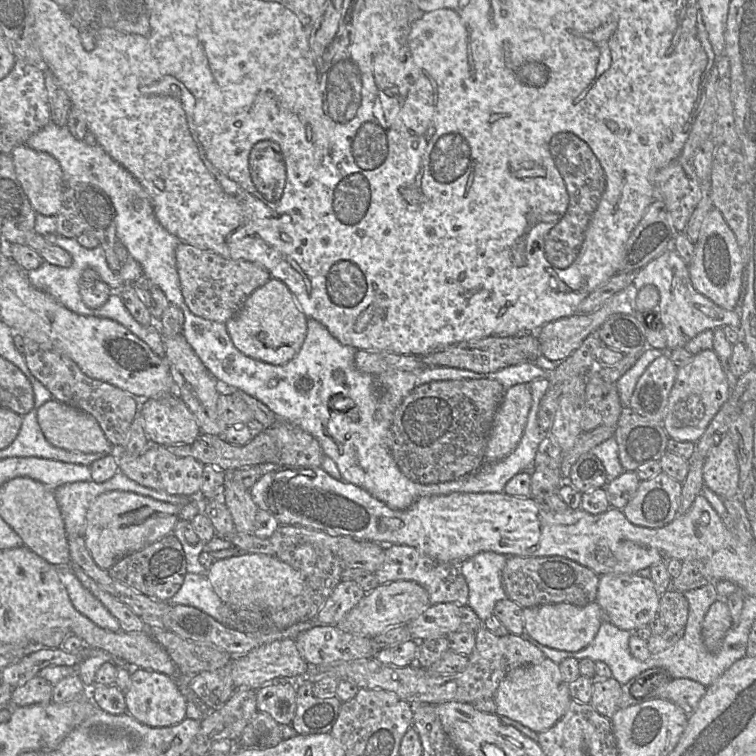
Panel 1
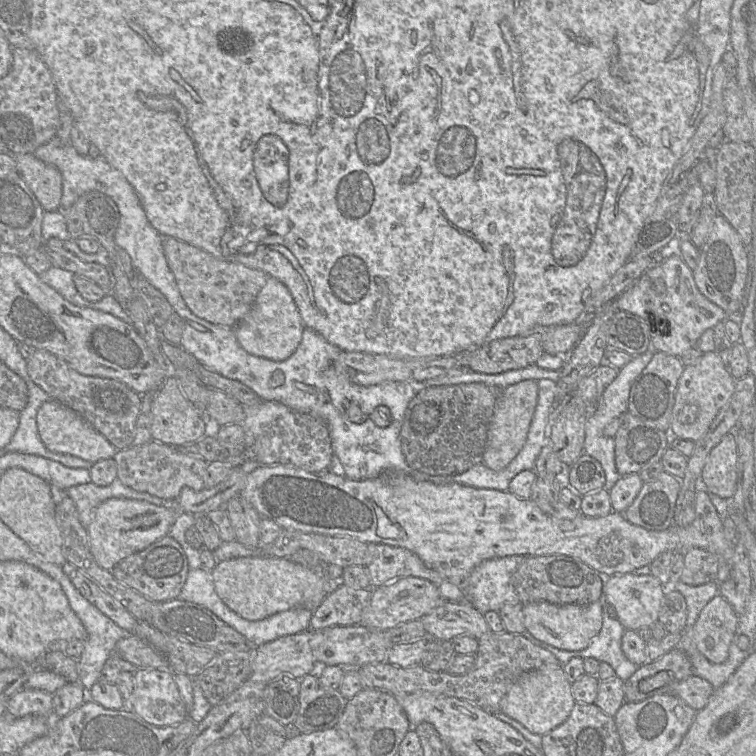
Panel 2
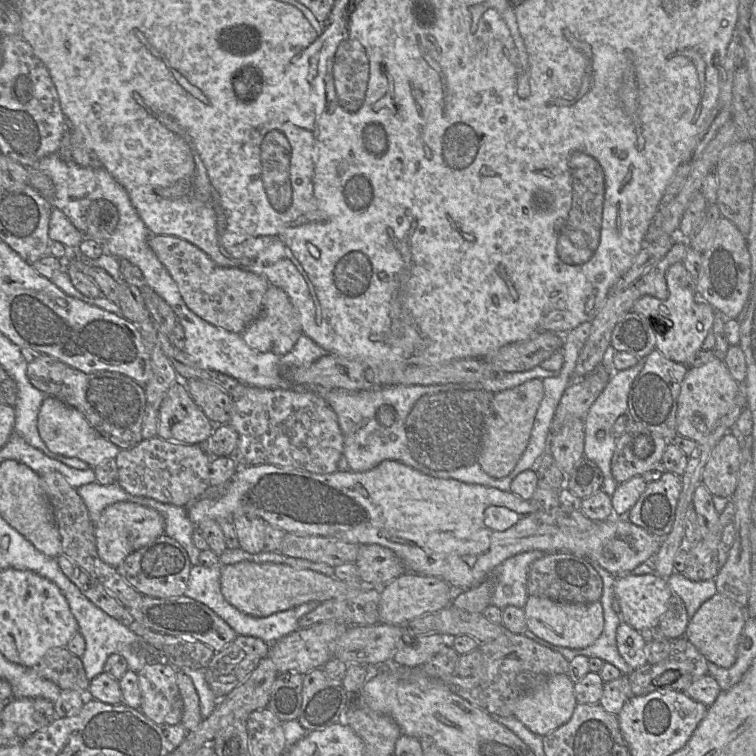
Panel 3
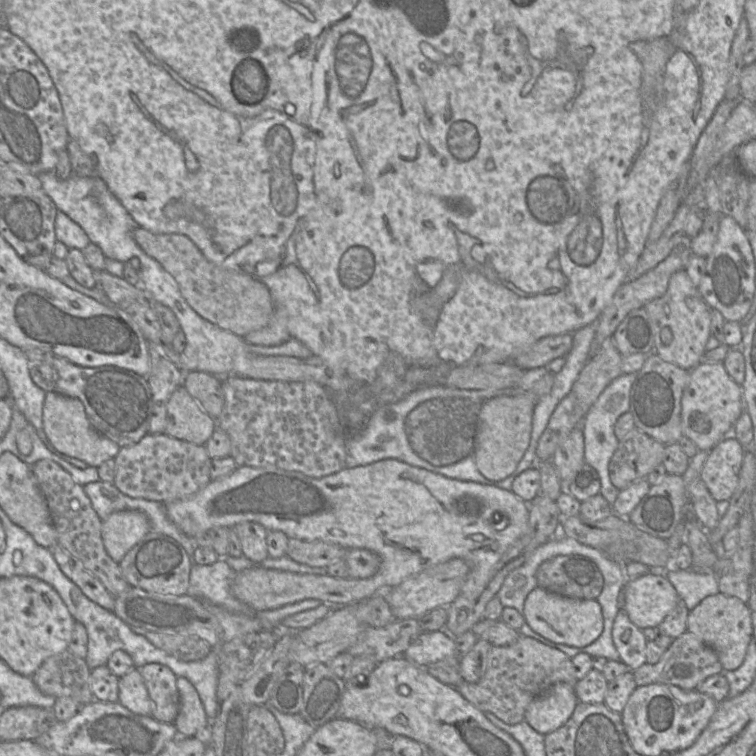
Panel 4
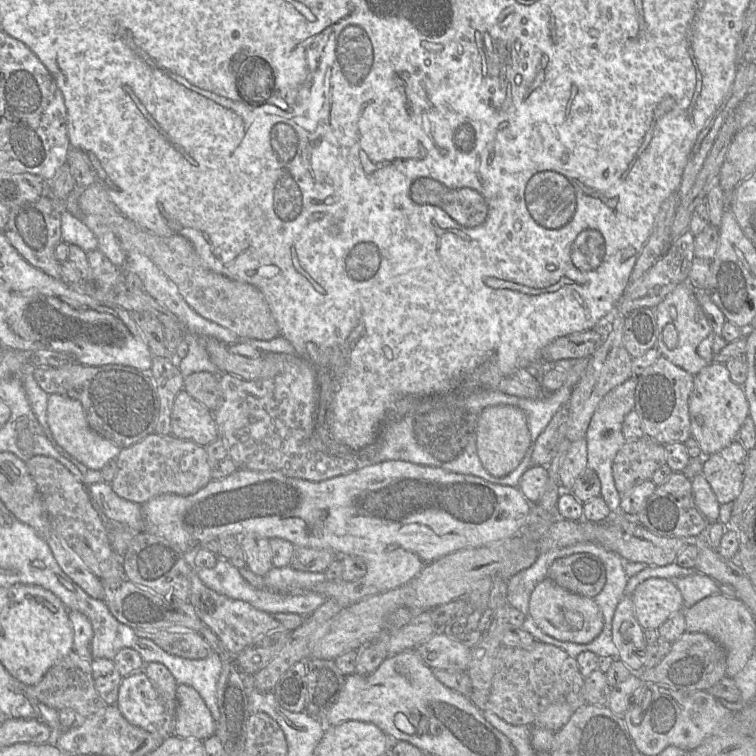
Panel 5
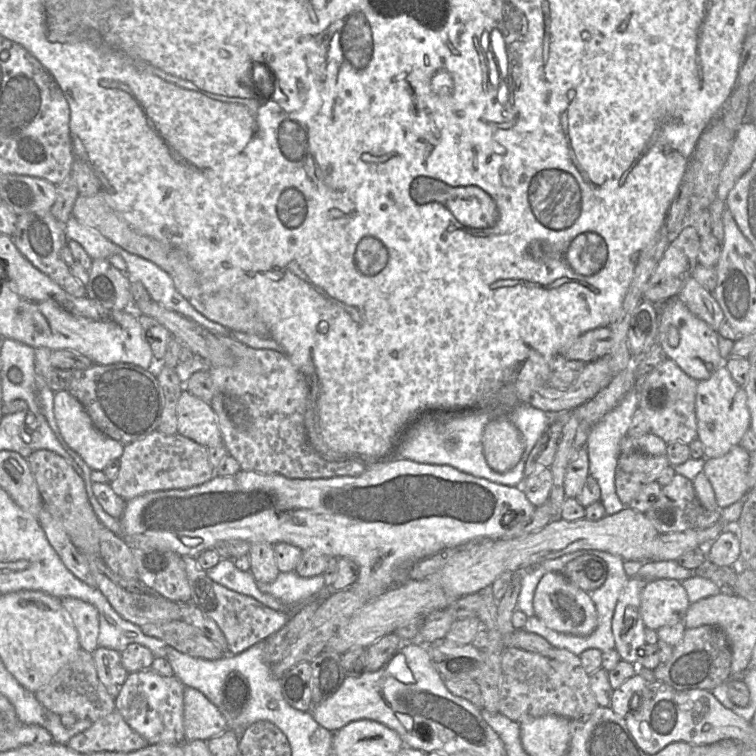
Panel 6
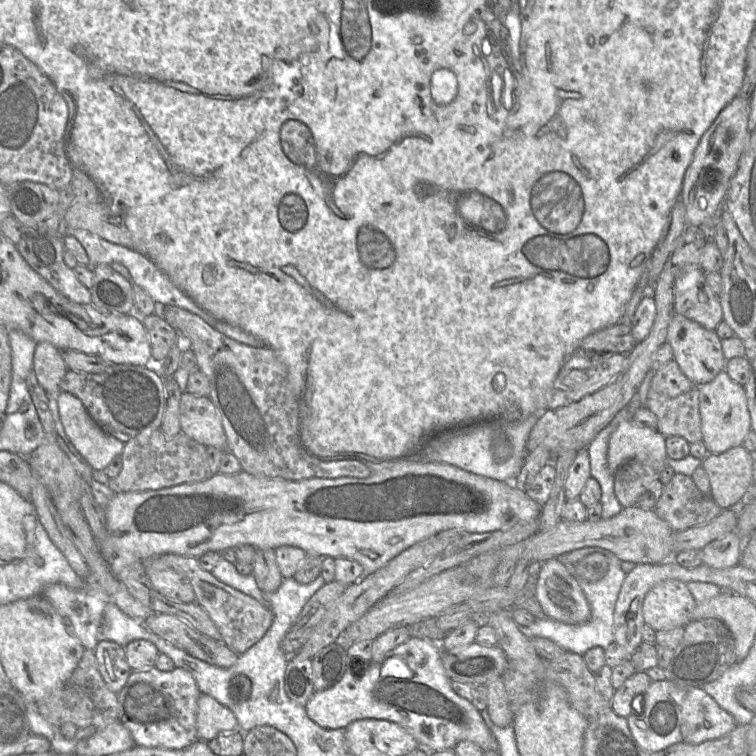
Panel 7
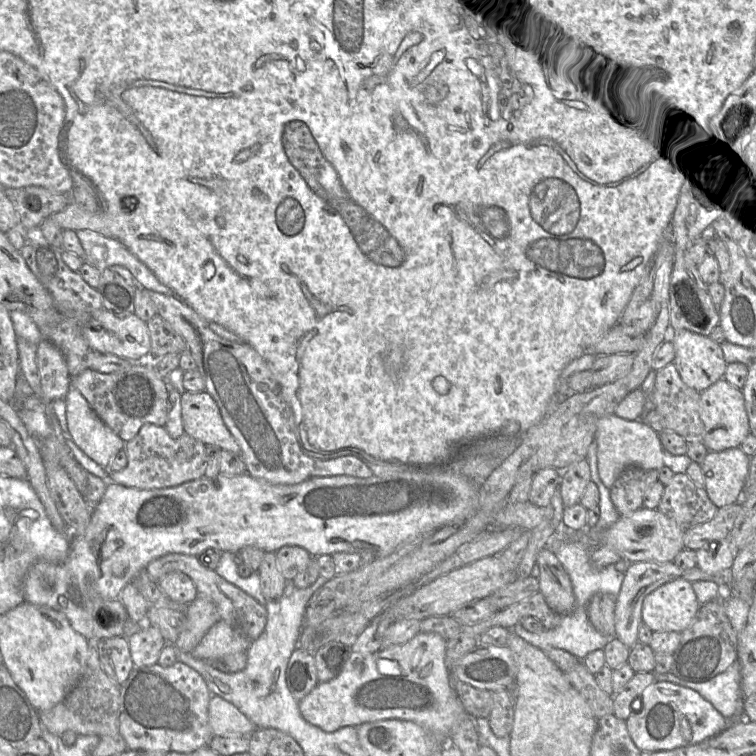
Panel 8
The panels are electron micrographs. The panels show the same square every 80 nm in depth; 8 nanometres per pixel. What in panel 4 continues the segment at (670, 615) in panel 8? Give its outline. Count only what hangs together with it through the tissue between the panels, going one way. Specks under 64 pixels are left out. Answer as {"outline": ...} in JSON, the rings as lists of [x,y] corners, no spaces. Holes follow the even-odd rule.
{"outline":[[[660,570],[629,579],[624,589],[623,610],[641,630],[658,627],[680,601],[675,588]]]}

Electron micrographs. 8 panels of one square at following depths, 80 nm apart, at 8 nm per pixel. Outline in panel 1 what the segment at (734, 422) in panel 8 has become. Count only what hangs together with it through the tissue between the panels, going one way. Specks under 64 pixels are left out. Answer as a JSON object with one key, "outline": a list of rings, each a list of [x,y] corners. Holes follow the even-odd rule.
{"outline":[[[707,349],[693,355],[689,364],[678,368],[669,395],[664,418],[664,429],[668,437],[680,442],[695,444],[730,394],[728,379],[715,351]]]}

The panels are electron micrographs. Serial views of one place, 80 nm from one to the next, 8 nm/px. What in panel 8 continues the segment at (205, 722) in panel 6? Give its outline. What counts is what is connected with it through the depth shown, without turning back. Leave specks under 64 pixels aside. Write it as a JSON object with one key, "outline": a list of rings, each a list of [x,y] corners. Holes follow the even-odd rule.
{"outline":[[[211,695],[208,707],[209,726],[212,734],[249,736],[256,726],[232,703]]]}

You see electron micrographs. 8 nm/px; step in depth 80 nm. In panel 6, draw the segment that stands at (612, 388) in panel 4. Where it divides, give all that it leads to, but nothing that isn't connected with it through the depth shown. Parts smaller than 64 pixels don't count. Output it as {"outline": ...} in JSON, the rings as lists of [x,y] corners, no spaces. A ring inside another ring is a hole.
{"outline":[[[632,388],[620,401],[620,403],[595,424],[588,435],[586,447],[589,458],[589,474],[595,478],[601,489],[601,498],[606,515],[613,515],[623,510],[625,506],[616,493],[615,471],[619,457],[619,446],[622,438],[627,435],[632,417],[638,409],[638,392]]]}

